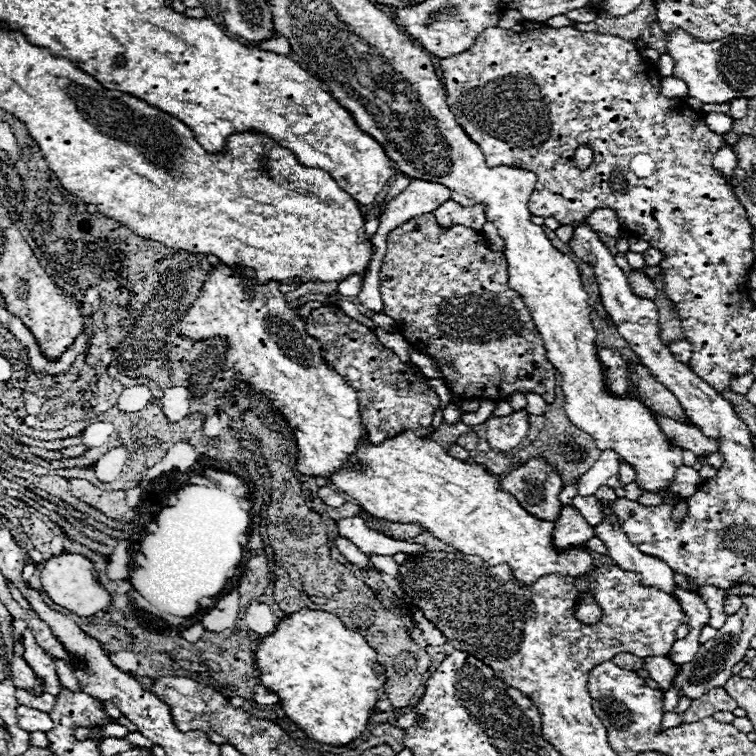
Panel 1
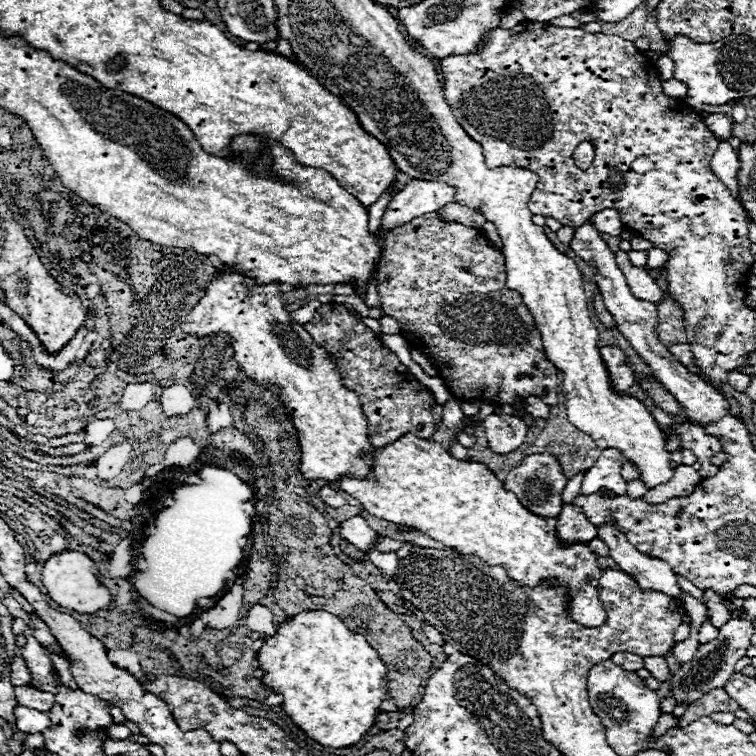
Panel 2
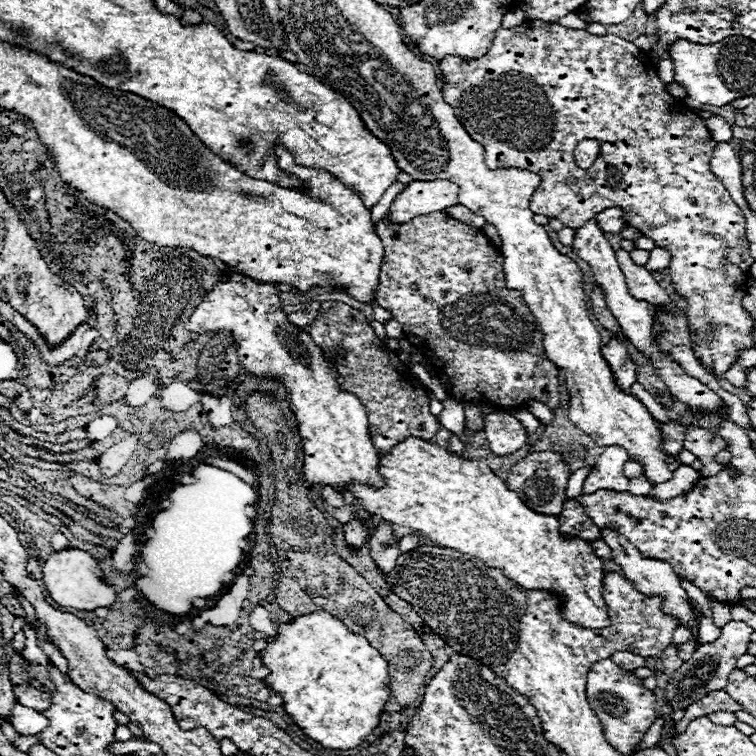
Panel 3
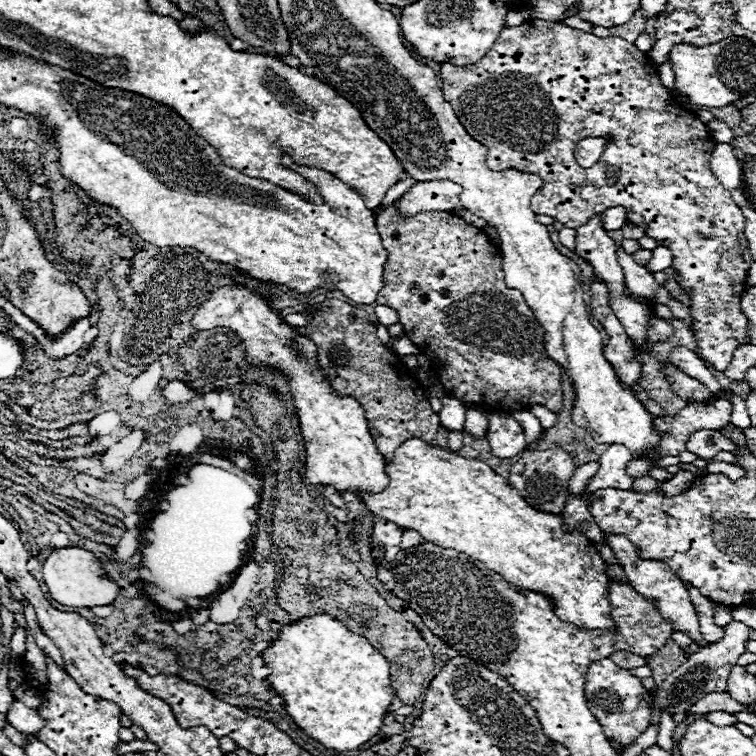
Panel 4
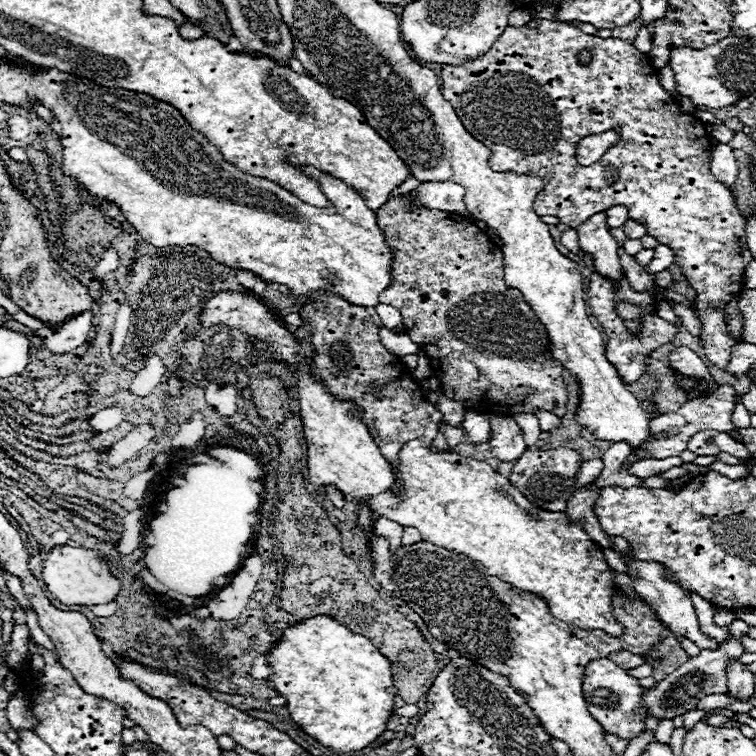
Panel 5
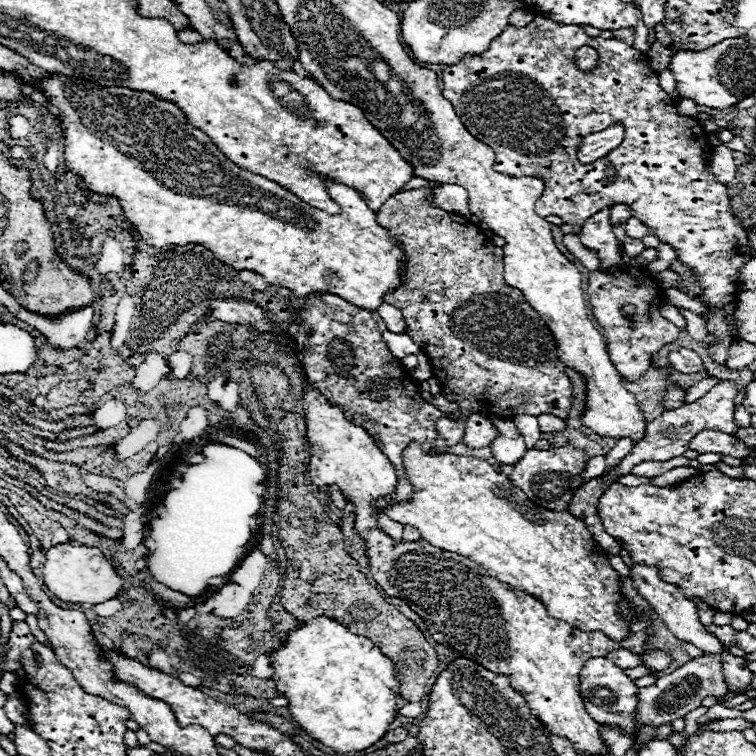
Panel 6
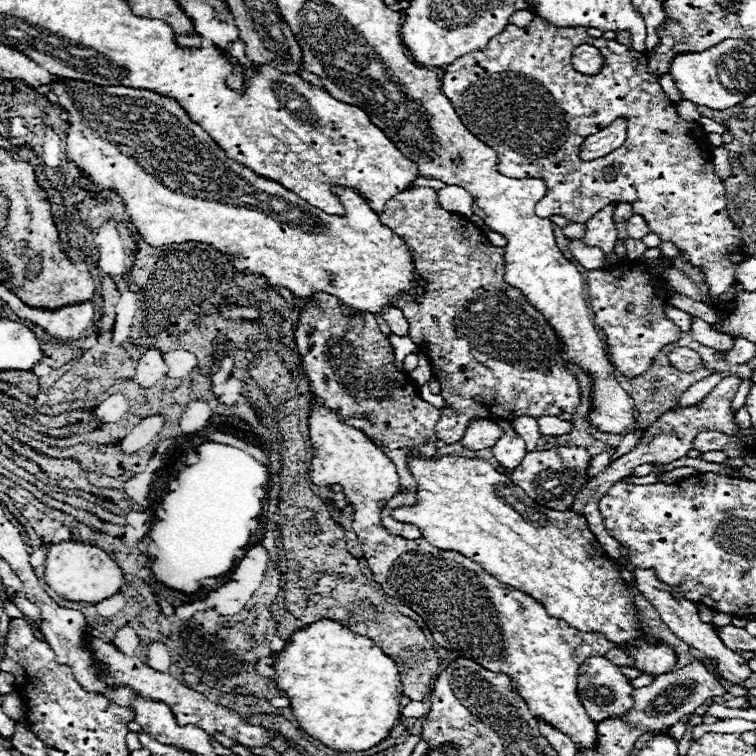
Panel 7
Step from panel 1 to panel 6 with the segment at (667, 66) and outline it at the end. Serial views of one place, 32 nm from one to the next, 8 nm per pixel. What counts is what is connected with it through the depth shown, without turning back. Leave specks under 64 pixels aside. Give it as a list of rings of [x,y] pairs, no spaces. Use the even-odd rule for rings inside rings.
[[[666,68],[666,72],[660,72],[658,78],[660,78],[660,86],[664,88],[664,92],[668,92],[672,98],[680,96],[678,90],[676,90],[676,86],[674,86],[674,76],[672,76],[672,72],[668,68]]]

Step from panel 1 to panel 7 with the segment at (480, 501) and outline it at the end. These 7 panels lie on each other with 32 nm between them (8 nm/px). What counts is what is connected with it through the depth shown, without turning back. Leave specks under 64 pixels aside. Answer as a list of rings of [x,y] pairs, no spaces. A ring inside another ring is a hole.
[[[412,448],[408,452],[408,470],[416,480],[418,502],[414,506],[394,508],[390,514],[394,520],[420,528],[424,540],[432,546],[460,552],[462,556],[478,562],[488,574],[496,576],[496,580],[530,594],[544,604],[550,616],[568,622],[572,628],[582,632],[600,632],[618,646],[638,636],[636,626],[640,620],[632,594],[626,590],[616,566],[590,532],[584,516],[574,514],[572,510],[556,512],[536,504],[520,486],[516,486],[506,474],[500,474],[486,460],[458,456],[422,458],[416,448]]]

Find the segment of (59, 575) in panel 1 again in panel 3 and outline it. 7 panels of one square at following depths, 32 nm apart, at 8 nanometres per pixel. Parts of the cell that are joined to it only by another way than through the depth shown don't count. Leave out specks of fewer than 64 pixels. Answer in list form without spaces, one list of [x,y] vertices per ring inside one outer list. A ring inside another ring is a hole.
[[[66,548],[66,550],[50,554],[50,558],[42,566],[42,582],[44,582],[50,598],[56,604],[66,606],[66,608],[94,612],[96,608],[112,606],[112,602],[116,600],[112,586],[104,584],[104,580],[102,580],[102,570],[98,568],[98,562],[84,550]]]

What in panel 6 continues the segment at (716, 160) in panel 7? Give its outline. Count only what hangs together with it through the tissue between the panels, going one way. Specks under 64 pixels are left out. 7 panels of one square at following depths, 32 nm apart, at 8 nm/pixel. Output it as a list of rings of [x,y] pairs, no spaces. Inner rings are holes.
[[[724,144],[712,148],[712,162],[710,162],[710,166],[712,166],[712,174],[714,174],[722,184],[728,184],[728,182],[734,180],[734,176],[736,176],[736,164],[734,164],[732,150],[726,148]]]

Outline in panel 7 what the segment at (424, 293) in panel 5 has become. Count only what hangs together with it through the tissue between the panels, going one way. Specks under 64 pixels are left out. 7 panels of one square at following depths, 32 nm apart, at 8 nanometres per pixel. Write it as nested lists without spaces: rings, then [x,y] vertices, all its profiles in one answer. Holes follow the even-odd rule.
[[[412,188],[394,196],[378,216],[382,224],[388,224],[388,228],[408,244],[416,274],[426,282],[426,294],[420,298],[400,294],[392,298],[392,304],[404,312],[412,342],[424,350],[432,348],[432,354],[426,354],[432,366],[440,362],[440,368],[434,366],[432,374],[440,382],[440,394],[450,408],[442,408],[436,436],[446,444],[456,444],[476,416],[488,420],[514,420],[518,416],[556,416],[560,420],[572,420],[572,412],[580,404],[578,382],[568,372],[568,364],[560,358],[560,342],[550,324],[518,288],[504,282],[504,248],[492,246],[484,232],[468,218],[442,210],[436,204],[436,190],[432,188]]]

